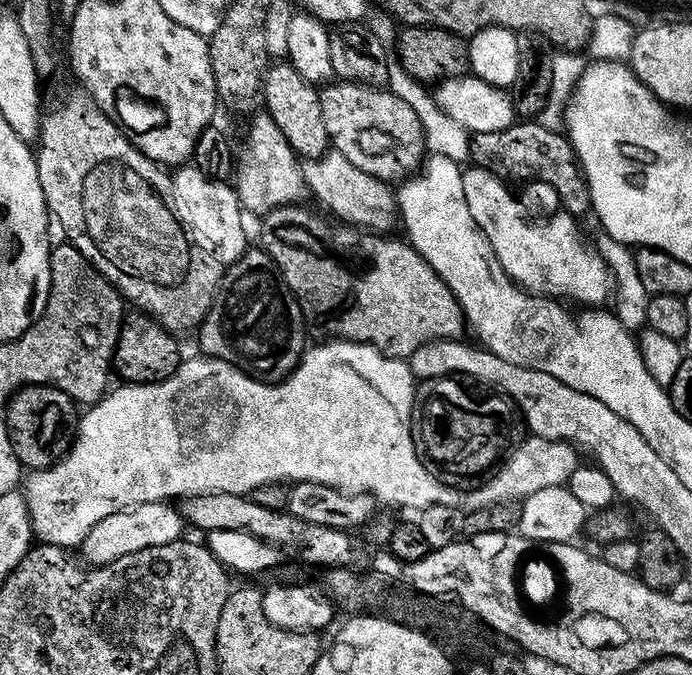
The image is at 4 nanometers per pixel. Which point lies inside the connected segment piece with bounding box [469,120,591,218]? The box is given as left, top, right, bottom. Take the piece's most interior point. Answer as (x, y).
(526, 151)

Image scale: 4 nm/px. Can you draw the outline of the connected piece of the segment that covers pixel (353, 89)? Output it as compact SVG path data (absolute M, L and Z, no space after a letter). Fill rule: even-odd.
M347 82L325 83L319 94L331 147L344 154L359 170L385 182L400 182L423 165L426 145L422 122L418 122L418 116L402 98L390 90Z

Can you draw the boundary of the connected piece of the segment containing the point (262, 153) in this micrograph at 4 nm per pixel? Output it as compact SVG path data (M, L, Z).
M264 110L257 111L251 117L248 137L244 140L244 157L239 157L238 173L234 178L236 195L240 198L241 209L245 213L257 212L260 218L287 204L300 204L306 196L301 161L292 151L288 140L274 126L274 122Z

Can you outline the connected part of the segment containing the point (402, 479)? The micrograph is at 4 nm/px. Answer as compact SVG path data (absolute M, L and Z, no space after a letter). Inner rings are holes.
M329 339L324 344L316 344L307 349L301 356L296 369L283 380L269 382L258 380L249 376L236 365L219 360L213 356L196 354L193 360L185 359L174 370L170 378L153 384L121 383L121 388L113 387L102 399L87 409L88 412L79 417L76 425L76 439L68 450L68 455L62 457L58 463L48 468L38 468L31 473L32 476L23 481L22 491L32 519L32 530L35 539L42 544L53 544L59 548L69 550L83 545L84 539L90 530L102 522L102 518L110 518L110 514L118 514L127 508L139 504L158 504L171 501L171 496L187 498L201 496L202 494L249 494L255 487L263 484L284 484L285 482L314 482L325 484L345 494L374 495L381 505L393 504L396 508L413 508L419 510L431 504L450 504L454 500L453 489L443 484L438 477L430 474L426 466L418 458L416 447L412 441L412 402L416 398L416 384L411 367L403 360L395 360L382 354L373 344L359 344L353 340Z

